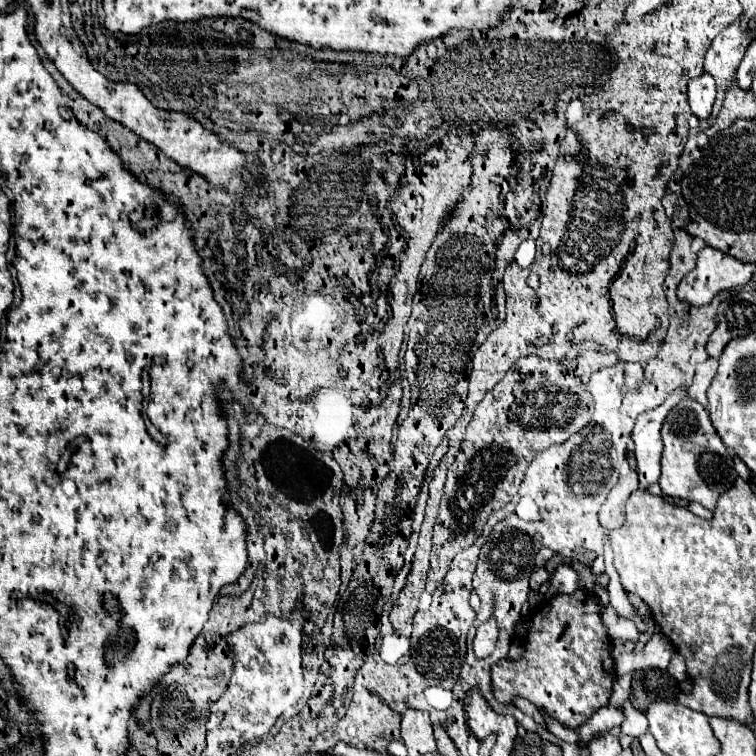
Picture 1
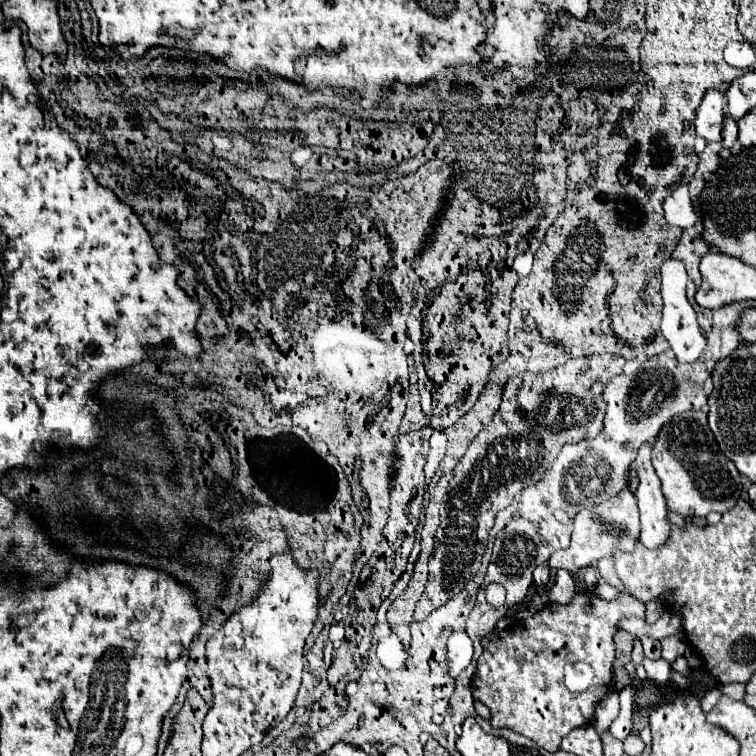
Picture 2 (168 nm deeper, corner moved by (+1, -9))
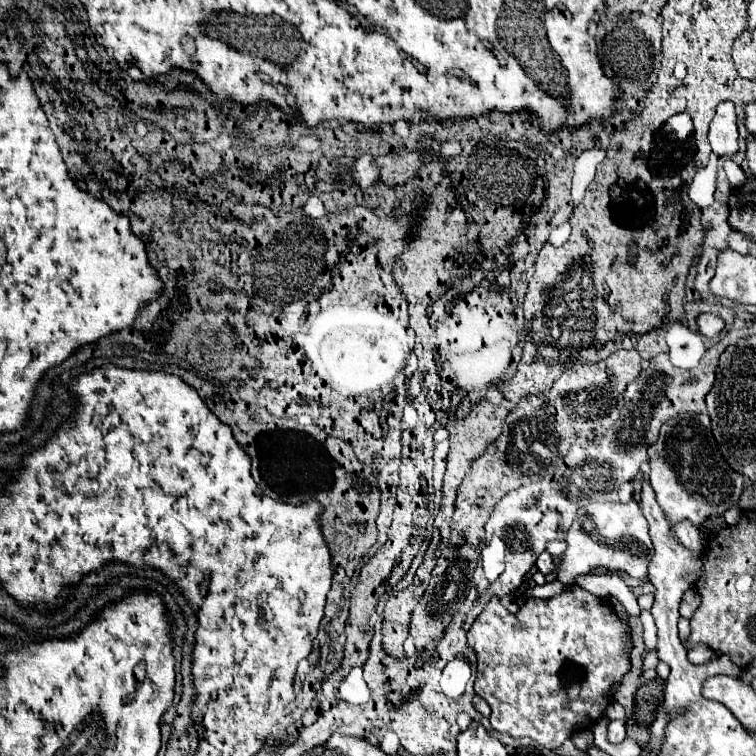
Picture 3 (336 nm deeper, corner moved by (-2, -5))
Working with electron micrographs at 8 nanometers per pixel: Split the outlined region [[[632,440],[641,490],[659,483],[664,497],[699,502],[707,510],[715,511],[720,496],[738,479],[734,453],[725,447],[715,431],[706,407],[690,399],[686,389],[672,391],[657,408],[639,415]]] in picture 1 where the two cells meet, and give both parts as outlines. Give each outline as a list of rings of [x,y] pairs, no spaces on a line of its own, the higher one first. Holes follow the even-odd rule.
[[[686,389],[672,391],[657,408],[649,410],[635,419],[632,440],[636,457],[639,489],[648,490],[660,477],[660,461],[663,441],[660,430],[670,410],[683,399],[688,399]]]
[[[683,399],[664,418],[660,430],[663,450],[658,483],[664,497],[699,502],[707,510],[715,511],[721,495],[729,491],[738,479],[734,453],[730,451],[715,427],[706,407],[694,399]]]

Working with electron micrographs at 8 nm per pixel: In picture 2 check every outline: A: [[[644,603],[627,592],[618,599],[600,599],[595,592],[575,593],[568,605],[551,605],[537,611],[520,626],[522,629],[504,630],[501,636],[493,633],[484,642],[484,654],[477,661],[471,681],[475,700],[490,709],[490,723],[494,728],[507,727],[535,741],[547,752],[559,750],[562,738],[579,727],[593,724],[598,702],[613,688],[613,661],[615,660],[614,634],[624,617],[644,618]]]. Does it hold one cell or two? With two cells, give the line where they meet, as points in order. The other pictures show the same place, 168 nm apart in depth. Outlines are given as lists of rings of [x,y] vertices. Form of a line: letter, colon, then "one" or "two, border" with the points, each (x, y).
A: one

